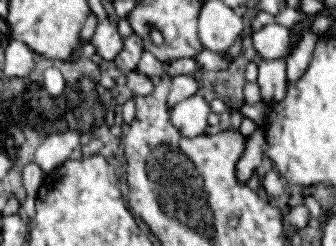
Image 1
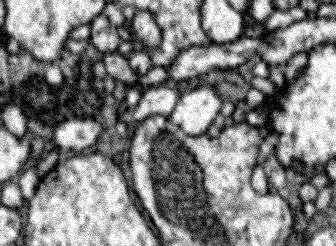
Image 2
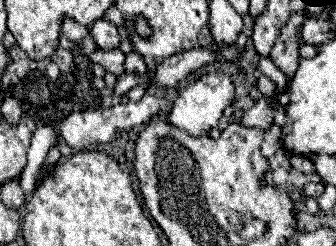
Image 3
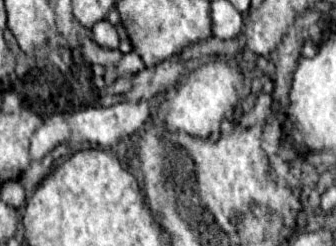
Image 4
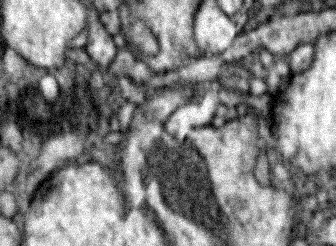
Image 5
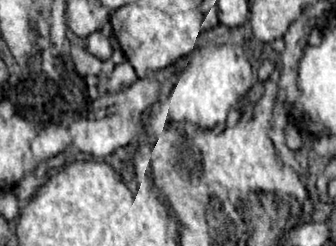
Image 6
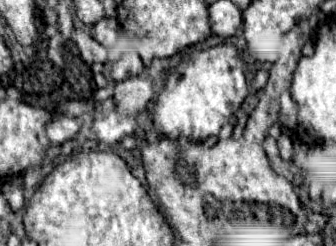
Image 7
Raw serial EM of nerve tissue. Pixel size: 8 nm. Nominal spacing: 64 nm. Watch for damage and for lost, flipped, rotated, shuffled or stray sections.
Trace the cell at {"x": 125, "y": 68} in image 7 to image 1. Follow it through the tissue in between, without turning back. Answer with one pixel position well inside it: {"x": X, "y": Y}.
{"x": 150, "y": 65}

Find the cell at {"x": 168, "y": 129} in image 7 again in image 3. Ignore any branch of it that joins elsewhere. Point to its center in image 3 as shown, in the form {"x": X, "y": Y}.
{"x": 199, "y": 109}

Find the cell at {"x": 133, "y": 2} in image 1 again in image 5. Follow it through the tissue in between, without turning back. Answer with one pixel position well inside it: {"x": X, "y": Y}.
{"x": 111, "y": 19}

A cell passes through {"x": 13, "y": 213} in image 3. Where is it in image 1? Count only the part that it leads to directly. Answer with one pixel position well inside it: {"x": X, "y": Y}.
{"x": 14, "y": 230}

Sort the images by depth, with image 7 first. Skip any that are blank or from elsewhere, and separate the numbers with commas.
7, 6, 4, 3, 2, 5, 1

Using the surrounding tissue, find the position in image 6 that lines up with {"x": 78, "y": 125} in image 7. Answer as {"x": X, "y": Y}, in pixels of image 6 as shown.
{"x": 72, "y": 136}

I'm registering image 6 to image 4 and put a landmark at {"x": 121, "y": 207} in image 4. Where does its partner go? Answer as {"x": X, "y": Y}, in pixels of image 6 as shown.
{"x": 115, "y": 218}

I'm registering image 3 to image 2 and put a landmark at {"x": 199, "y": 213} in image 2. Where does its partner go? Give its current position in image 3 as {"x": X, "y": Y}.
{"x": 199, "y": 213}

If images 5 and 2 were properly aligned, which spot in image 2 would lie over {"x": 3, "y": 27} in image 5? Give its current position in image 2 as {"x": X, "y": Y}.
{"x": 8, "y": 19}

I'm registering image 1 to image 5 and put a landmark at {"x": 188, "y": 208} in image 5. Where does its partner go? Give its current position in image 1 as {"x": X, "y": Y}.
{"x": 183, "y": 216}

